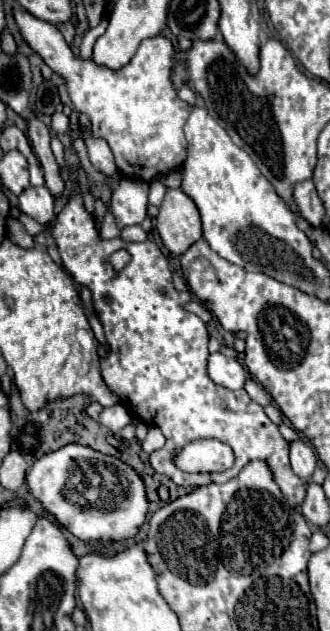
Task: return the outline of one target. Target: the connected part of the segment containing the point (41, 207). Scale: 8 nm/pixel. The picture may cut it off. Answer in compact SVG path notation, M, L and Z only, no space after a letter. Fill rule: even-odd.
M28 187L18 199L20 211L38 221L40 225L50 225L54 221L54 199L46 187Z

